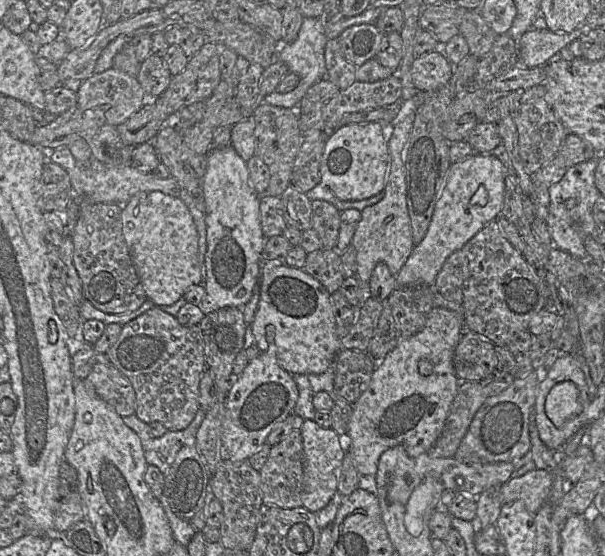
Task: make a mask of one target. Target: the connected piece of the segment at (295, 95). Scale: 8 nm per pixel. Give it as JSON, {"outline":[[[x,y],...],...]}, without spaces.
{"outline":[[[304,17],[297,38],[291,43],[281,43],[278,59],[285,63],[289,72],[299,77],[297,86],[289,92],[280,93],[276,90],[264,97],[264,103],[284,108],[298,106],[306,91],[327,76],[325,62],[325,46],[328,41],[325,35],[325,21],[321,18]]]}

